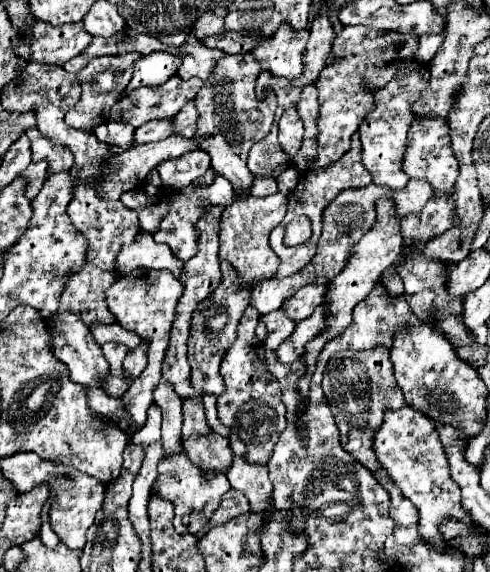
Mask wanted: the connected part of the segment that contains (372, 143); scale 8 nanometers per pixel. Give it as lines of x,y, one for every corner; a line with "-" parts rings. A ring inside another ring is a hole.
412,63
410,67
398,71
398,77
390,81
386,87
376,91
376,109
362,121
360,139
362,139
362,163
372,175
374,185
384,185
394,191
406,189
410,177
402,171
402,159
408,147
408,129
416,119
412,111
412,103
420,97
422,89
426,89
430,81
430,71
422,63

